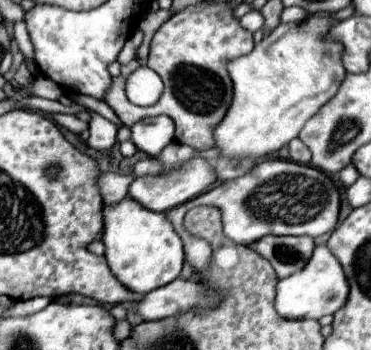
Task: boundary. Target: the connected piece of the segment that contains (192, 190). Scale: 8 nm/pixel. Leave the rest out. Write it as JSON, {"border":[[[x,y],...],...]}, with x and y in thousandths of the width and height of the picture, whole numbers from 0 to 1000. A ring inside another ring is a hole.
{"border":[[[523,451],[523,457],[501,463],[491,480],[458,491],[458,497],[367,509],[350,526],[345,560],[356,571],[377,577],[394,600],[410,600],[410,606],[453,606],[453,600],[474,594],[480,583],[496,583],[496,577],[518,571],[523,560],[544,554],[566,526],[577,526],[577,486],[571,486],[571,474],[550,451]]]}

